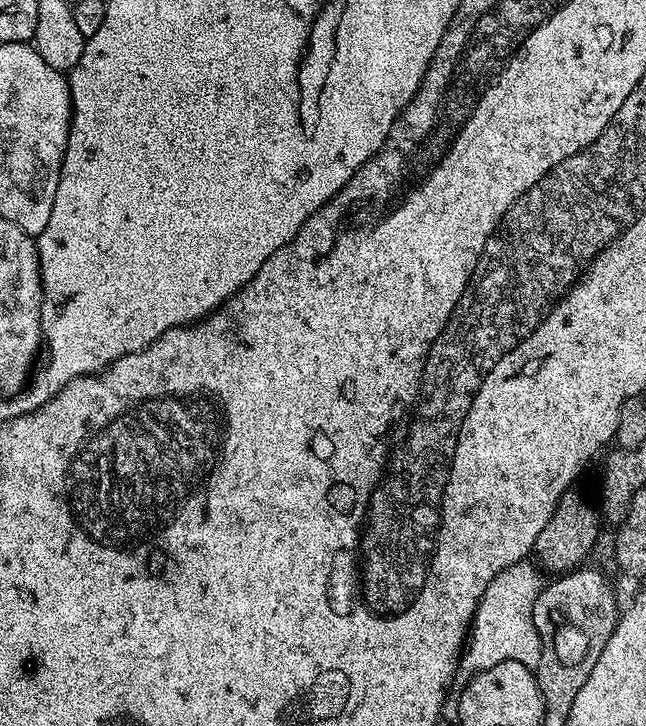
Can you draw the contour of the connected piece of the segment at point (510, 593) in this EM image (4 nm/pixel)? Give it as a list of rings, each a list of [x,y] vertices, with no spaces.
[[[521,562],[502,570],[486,594],[482,594],[480,605],[466,641],[466,651],[461,655],[458,665],[461,673],[475,674],[498,666],[498,662],[522,662],[522,666],[535,669],[540,664],[540,632],[536,629],[536,599],[540,597],[542,572],[535,563]]]

